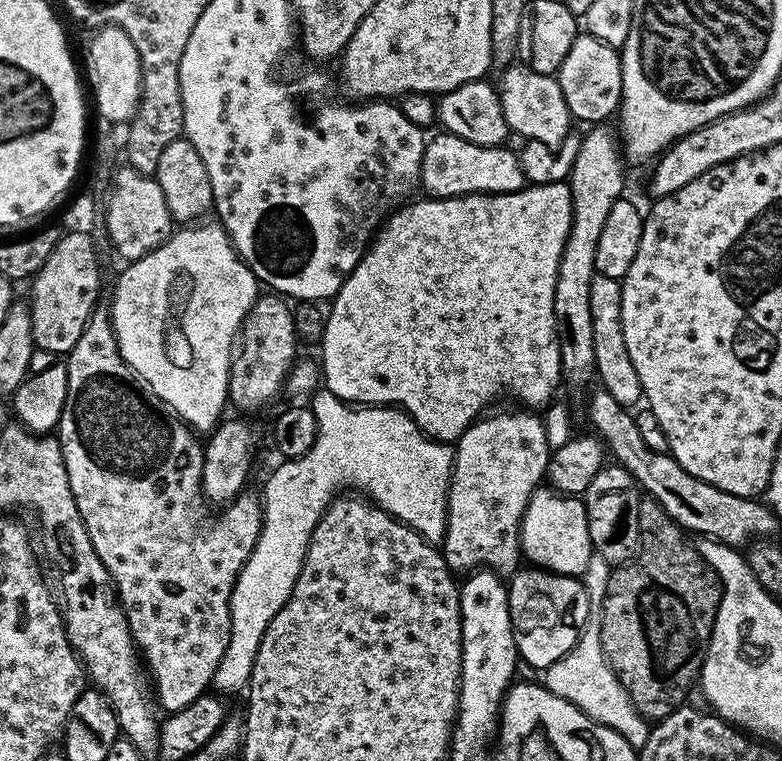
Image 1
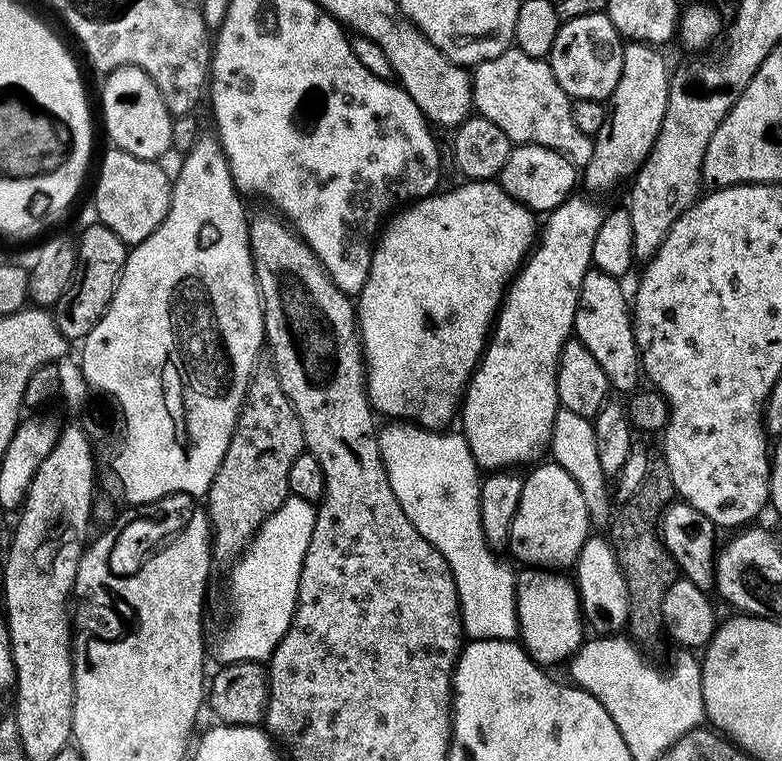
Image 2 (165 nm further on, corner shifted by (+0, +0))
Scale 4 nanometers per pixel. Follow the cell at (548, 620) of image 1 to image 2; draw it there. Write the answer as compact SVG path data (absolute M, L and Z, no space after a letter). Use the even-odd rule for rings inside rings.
M524 568L516 577L516 617L519 618L518 638L527 654L536 663L549 666L554 662L569 659L584 641L583 615L580 611L580 599L575 585L560 576L561 573L541 568Z

